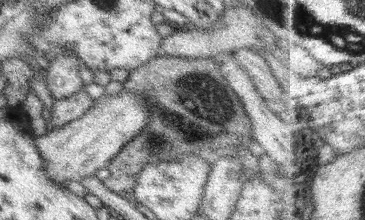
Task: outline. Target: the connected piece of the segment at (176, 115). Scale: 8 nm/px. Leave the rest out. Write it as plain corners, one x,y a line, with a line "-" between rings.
159,56
128,71
123,90
143,98
148,124
106,164
109,176
101,183
114,194
135,204
133,186
145,164
174,162
185,154
212,164
218,158
235,158
236,146
254,142
250,122
238,97
210,59
173,59

